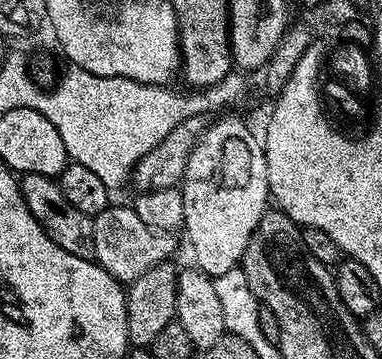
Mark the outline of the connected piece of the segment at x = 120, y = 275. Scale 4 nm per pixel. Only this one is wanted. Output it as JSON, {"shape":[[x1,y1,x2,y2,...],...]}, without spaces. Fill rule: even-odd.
{"shape":[[109,206,101,214,94,216,93,250,94,261,105,269,113,278,121,282,130,282,141,278,145,270,158,264,166,264,175,252,176,237,170,232,158,232,137,218,134,207,115,208]]}

